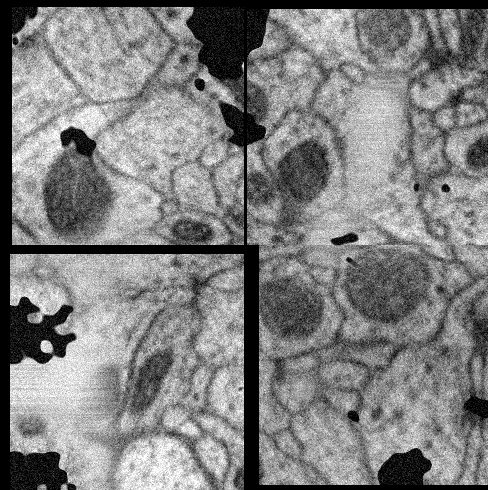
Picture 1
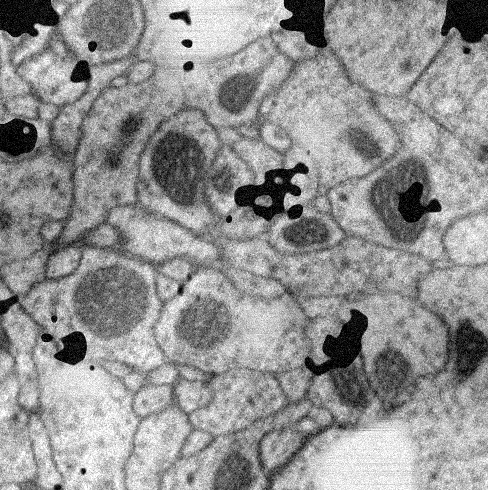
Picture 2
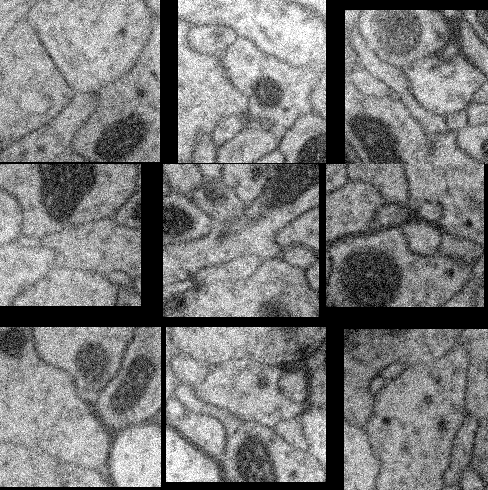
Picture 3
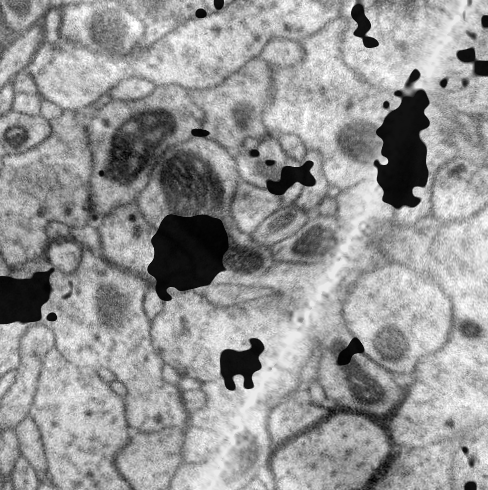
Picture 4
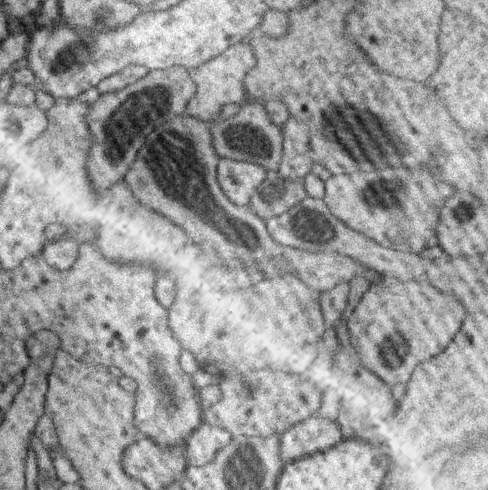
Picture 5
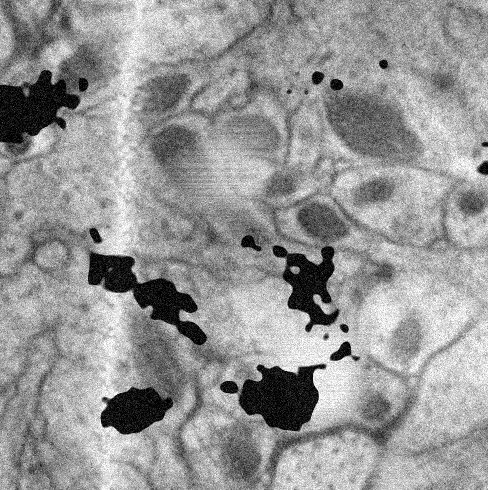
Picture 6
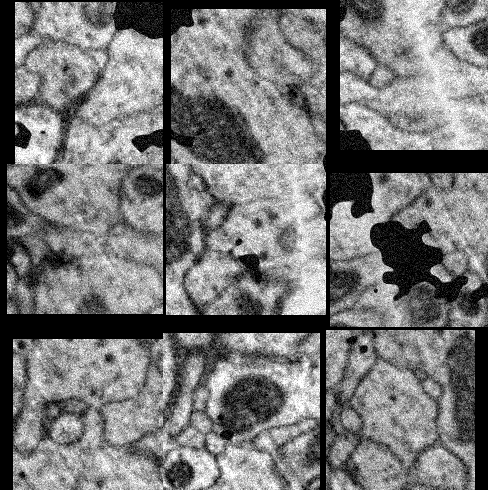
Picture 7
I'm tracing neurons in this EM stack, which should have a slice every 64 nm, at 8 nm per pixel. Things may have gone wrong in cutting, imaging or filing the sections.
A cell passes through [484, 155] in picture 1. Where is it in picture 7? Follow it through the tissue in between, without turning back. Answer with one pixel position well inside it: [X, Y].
[187, 470]

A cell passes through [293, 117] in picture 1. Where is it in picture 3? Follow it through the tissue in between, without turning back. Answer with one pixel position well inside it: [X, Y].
[305, 168]

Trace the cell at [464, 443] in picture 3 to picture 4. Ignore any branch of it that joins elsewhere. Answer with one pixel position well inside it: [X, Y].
[29, 447]

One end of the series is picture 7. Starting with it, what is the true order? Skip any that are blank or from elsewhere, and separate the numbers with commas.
7, 6, 5, 4, 3, 2, 1

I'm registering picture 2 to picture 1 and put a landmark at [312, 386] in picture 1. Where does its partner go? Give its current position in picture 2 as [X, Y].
[173, 390]

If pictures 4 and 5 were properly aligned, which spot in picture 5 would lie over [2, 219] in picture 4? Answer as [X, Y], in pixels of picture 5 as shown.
[2, 224]

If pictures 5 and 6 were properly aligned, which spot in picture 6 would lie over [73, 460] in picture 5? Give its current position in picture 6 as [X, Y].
[67, 466]

